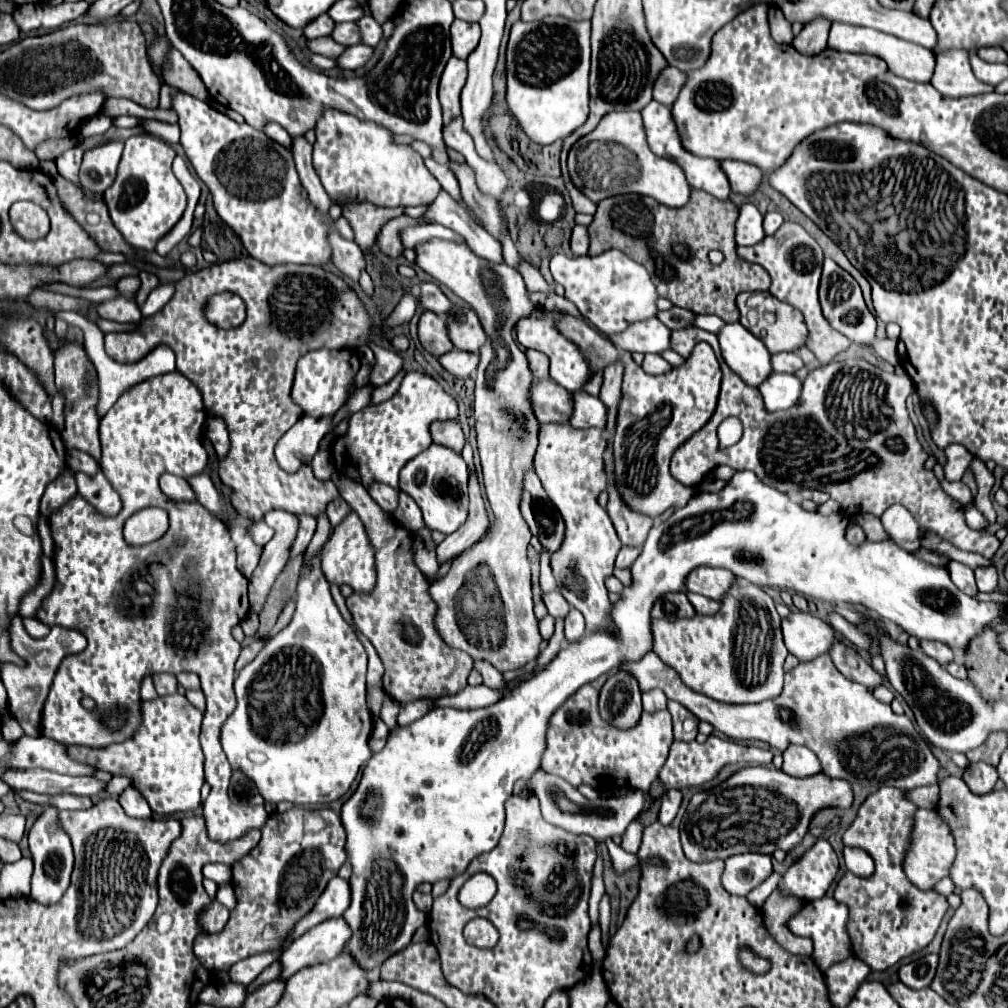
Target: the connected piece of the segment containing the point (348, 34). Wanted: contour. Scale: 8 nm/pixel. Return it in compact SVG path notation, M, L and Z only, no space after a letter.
M349 22L349 24L337 24L333 28L333 34L331 38L343 46L351 46L351 44L359 44L361 38L359 38L359 30L357 30L357 24Z

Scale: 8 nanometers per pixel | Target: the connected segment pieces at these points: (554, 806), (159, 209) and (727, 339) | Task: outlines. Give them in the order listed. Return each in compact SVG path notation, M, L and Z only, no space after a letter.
M537 770L537 774L533 774L531 778L531 788L533 794L539 798L541 802L541 814L547 822L573 832L573 834L589 834L595 840L605 840L611 836L621 836L625 832L625 828L629 826L629 822L639 814L639 810L643 808L645 802L645 794L637 792L637 790L629 790L627 796L617 798L597 798L597 800L587 800L579 794L577 788L569 786L563 778L557 778L545 770Z
M137 134L125 140L125 150L119 162L117 178L103 200L109 206L109 216L127 242L141 250L153 250L157 238L163 238L181 218L187 196L171 170L175 150L153 134Z
M739 322L725 324L717 332L725 364L749 386L759 386L771 374L771 354L757 336Z

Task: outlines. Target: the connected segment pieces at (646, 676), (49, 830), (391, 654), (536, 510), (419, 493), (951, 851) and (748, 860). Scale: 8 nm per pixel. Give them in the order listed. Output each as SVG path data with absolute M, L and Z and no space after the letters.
M655 652L645 654L639 662L623 664L621 668L639 680L643 692L651 688L665 690L669 700L681 702L699 720L713 724L715 730L731 738L763 740L777 750L787 750L793 744L807 746L817 754L823 774L831 778L843 778L851 784L859 782L869 790L881 786L911 790L937 784L939 762L913 722L905 714L893 716L889 704L879 702L863 684L847 680L833 666L829 654L821 654L807 664L801 662L795 670L787 672L783 692L777 698L741 706L729 706L693 692Z
M47 806L35 820L29 830L29 850L33 856L33 882L31 882L31 898L41 904L55 904L61 900L65 890L69 888L69 876L73 870L73 848L67 832L57 824L59 810Z
M337 470L333 472L333 482L339 488L341 498L345 498L351 504L351 508L357 512L357 516L365 522L369 542L373 542L373 550L377 550L377 554L375 554L375 570L377 570L375 588L369 594L353 592L347 598L347 608L353 616L355 628L375 646L375 650L377 650L377 654L379 654L379 658L385 666L385 674L383 674L385 692L391 698L395 698L399 704L413 702L413 700L419 700L419 698L439 698L439 696L449 696L449 694L461 692L467 686L467 676L473 668L473 660L471 660L469 654L449 648L441 640L441 636L437 634L435 624L433 624L437 606L427 594L429 584L425 582L425 576L421 574L421 570L417 570L417 566L413 562L411 548L409 548L411 546L409 532L403 530L401 526L397 526L391 518L387 518L387 514L373 502L373 498L367 494L367 490L359 482L345 478Z
M529 470L523 478L521 488L521 516L525 518L533 536L539 538L541 546L555 552L563 542L563 520L551 500L547 498L537 474Z
M431 444L427 450L417 454L417 458L411 458L399 474L399 490L415 500L423 514L425 526L443 534L453 534L467 518L467 482L467 464L461 458L461 454L441 444Z
M917 810L913 818L915 818L913 834L909 840L909 850L903 860L903 870L919 890L931 890L941 878L947 876L955 858L955 844L949 828L945 826L945 822L941 822L935 810Z
M739 854L725 860L721 884L729 894L745 896L759 886L773 872L771 856L767 854Z

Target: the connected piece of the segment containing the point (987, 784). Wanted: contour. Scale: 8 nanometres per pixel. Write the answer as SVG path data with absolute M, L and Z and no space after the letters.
M985 762L969 764L963 770L963 782L975 794L987 794L987 792L993 790L993 786L997 782L997 770L993 766L989 766L989 764L985 764Z

